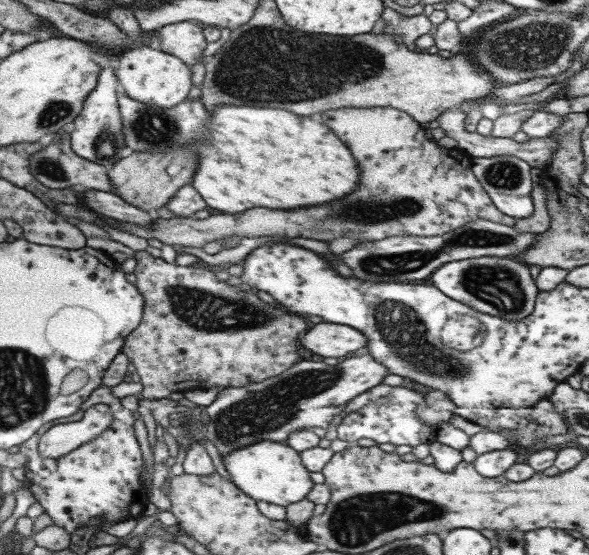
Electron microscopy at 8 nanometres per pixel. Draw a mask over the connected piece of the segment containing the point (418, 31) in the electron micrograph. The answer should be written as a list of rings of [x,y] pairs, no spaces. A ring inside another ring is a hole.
[[[389,6],[383,8],[380,24],[384,24],[381,28],[384,28],[386,34],[392,36],[398,35],[402,42],[410,49],[415,50],[415,42],[428,32],[434,31],[434,26],[430,22],[429,18],[420,14],[417,16],[402,16],[398,12],[395,12]],[[384,20],[384,22],[382,22]]]

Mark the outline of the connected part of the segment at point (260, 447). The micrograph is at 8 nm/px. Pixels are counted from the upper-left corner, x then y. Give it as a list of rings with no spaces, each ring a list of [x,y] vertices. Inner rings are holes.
[[[261,441],[244,446],[222,456],[222,462],[228,474],[232,476],[232,483],[257,502],[262,500],[286,507],[288,504],[305,500],[314,488],[310,471],[302,464],[300,453],[284,443]]]

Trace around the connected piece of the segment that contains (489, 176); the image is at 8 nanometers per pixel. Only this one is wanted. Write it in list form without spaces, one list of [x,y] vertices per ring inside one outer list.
[[[492,156],[491,158],[473,158],[472,170],[478,182],[484,187],[494,206],[515,219],[526,218],[534,212],[531,197],[533,188],[532,168],[528,162],[516,156]]]

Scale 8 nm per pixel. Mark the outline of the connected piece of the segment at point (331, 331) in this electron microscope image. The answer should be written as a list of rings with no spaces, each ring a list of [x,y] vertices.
[[[322,322],[312,326],[314,328],[308,330],[300,342],[316,359],[346,357],[348,352],[368,346],[368,340],[362,332],[345,324]]]

